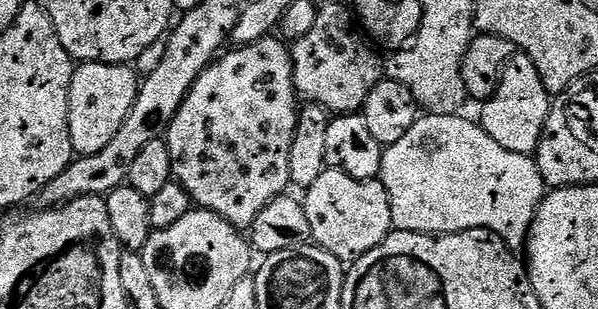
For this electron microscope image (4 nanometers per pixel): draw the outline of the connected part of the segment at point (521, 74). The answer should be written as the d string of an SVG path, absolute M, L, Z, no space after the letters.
M517 54L506 66L498 90L489 100L483 101L481 108L484 109L478 115L478 123L498 146L506 146L506 150L514 154L532 156L540 145L552 100L531 58Z

